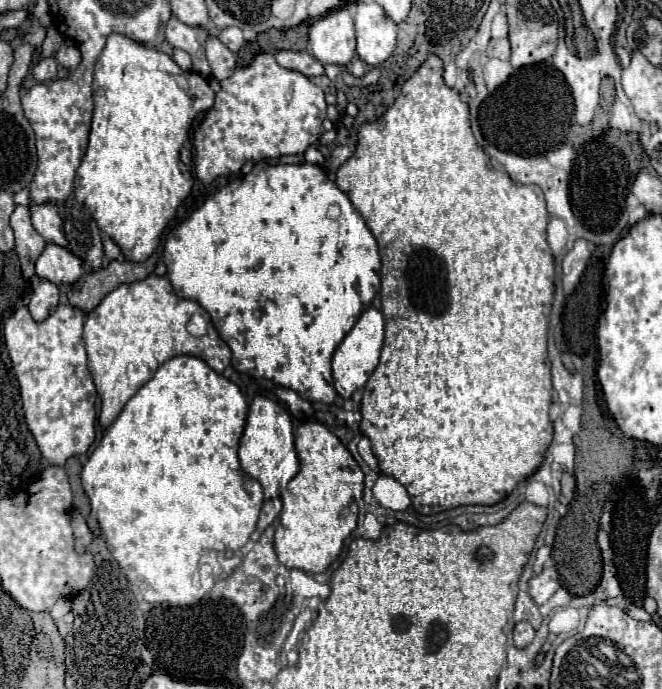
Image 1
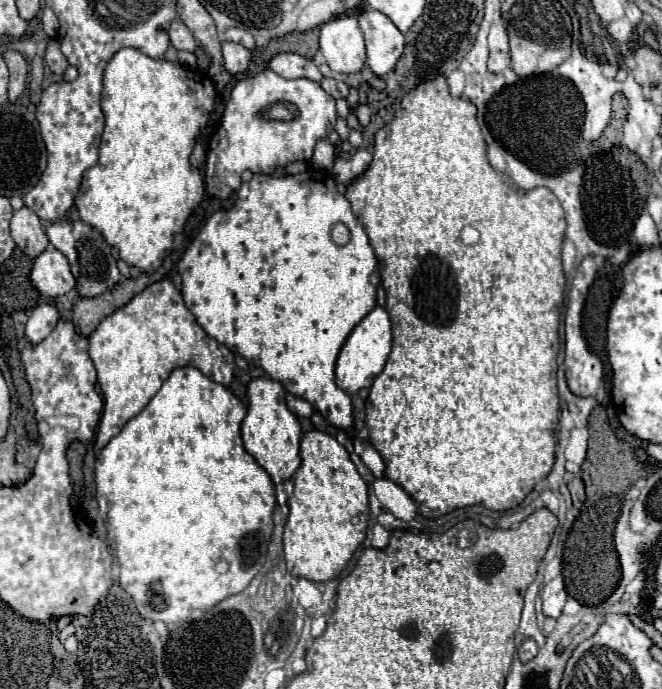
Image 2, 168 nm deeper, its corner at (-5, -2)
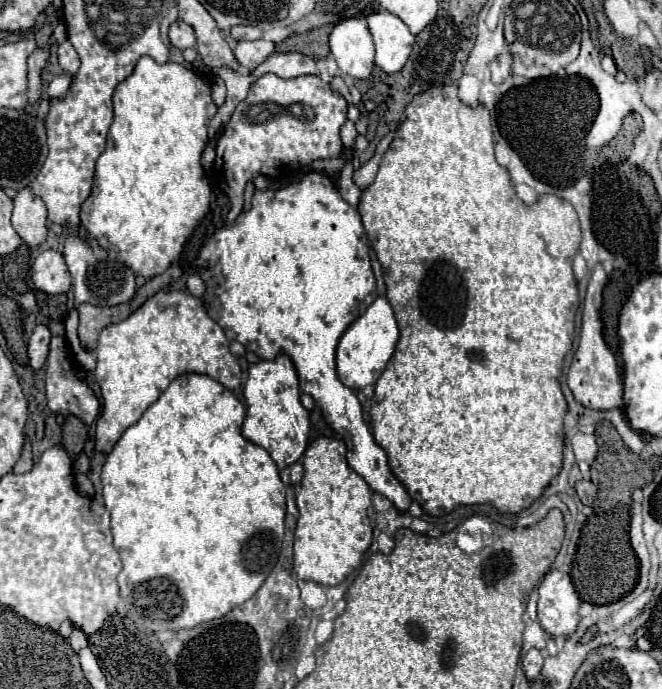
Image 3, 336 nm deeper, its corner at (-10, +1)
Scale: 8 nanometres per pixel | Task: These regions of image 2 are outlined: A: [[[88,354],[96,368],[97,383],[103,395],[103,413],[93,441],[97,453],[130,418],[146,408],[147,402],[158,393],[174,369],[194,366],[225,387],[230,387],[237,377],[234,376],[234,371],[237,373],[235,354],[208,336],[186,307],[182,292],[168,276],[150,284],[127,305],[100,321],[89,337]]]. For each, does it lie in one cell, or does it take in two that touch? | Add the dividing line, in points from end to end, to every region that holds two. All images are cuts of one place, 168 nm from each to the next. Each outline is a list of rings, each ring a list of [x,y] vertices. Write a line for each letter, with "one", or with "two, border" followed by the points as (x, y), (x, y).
A: one

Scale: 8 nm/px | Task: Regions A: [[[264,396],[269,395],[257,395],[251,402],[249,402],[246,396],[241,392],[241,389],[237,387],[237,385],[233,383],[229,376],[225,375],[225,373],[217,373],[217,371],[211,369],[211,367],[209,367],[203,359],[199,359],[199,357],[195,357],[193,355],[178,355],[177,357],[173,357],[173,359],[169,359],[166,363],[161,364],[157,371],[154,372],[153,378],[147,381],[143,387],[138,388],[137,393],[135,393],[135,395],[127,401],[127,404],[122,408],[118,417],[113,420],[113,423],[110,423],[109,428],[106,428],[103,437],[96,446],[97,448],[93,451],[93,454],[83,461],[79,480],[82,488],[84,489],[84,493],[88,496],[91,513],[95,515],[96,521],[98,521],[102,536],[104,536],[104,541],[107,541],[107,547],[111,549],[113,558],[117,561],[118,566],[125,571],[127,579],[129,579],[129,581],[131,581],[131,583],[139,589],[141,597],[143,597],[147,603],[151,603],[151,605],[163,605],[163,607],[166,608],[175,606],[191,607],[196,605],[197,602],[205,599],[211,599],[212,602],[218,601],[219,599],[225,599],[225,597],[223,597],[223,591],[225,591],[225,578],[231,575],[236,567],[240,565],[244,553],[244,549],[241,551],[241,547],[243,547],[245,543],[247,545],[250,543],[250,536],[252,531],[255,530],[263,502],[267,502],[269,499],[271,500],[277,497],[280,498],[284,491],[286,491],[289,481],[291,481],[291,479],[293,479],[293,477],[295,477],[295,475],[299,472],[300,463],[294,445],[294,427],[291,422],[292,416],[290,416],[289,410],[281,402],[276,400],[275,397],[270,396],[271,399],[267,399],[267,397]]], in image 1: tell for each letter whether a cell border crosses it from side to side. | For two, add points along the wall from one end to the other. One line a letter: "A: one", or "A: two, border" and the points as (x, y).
A: two, border (250, 402), (244, 428), (238, 443), (237, 457), (240, 466), (260, 485), (264, 501)

